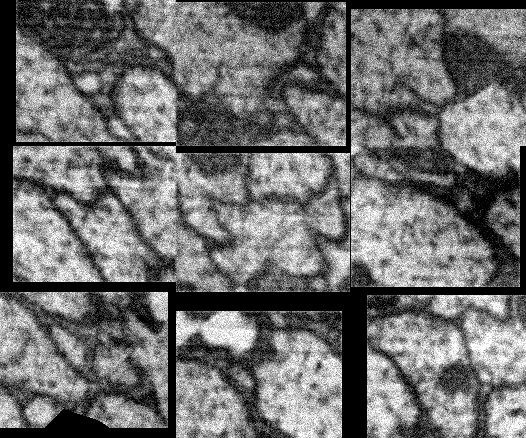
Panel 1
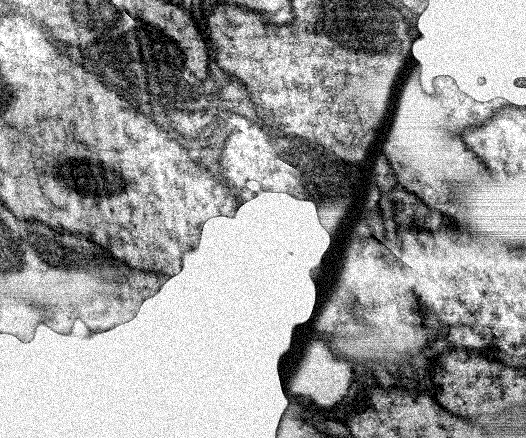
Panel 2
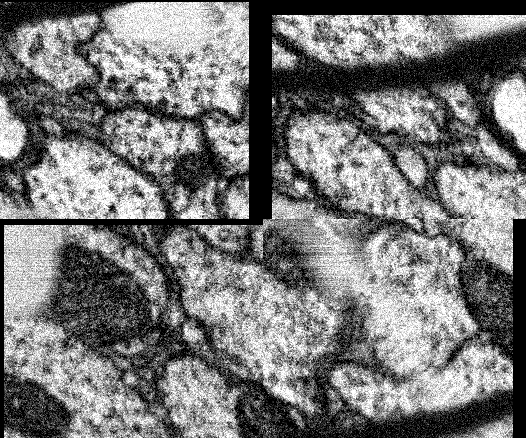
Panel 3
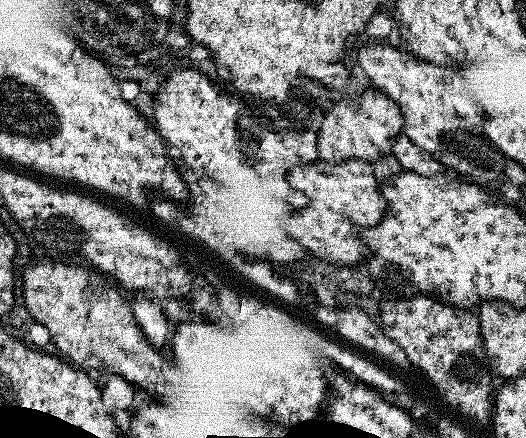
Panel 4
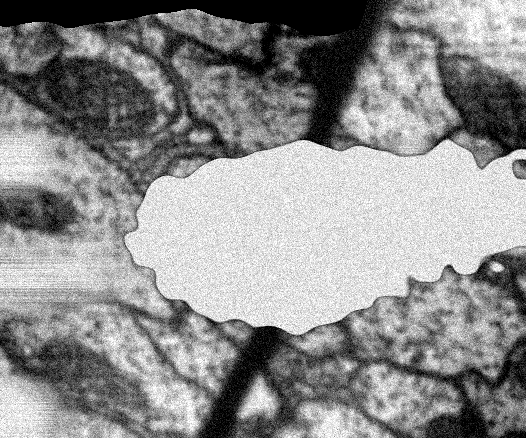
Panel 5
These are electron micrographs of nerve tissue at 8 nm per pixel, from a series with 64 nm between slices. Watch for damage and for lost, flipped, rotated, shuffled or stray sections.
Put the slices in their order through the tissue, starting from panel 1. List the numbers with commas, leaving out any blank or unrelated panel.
1, 4, 3, 5, 2

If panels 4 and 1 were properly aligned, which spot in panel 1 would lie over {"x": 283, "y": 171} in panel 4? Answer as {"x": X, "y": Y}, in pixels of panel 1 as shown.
{"x": 224, "y": 214}

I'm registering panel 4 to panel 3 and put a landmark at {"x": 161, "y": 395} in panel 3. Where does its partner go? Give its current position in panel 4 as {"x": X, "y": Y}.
{"x": 167, "y": 112}

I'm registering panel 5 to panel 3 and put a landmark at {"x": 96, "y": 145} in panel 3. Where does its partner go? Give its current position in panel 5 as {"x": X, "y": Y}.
{"x": 341, "y": 401}

